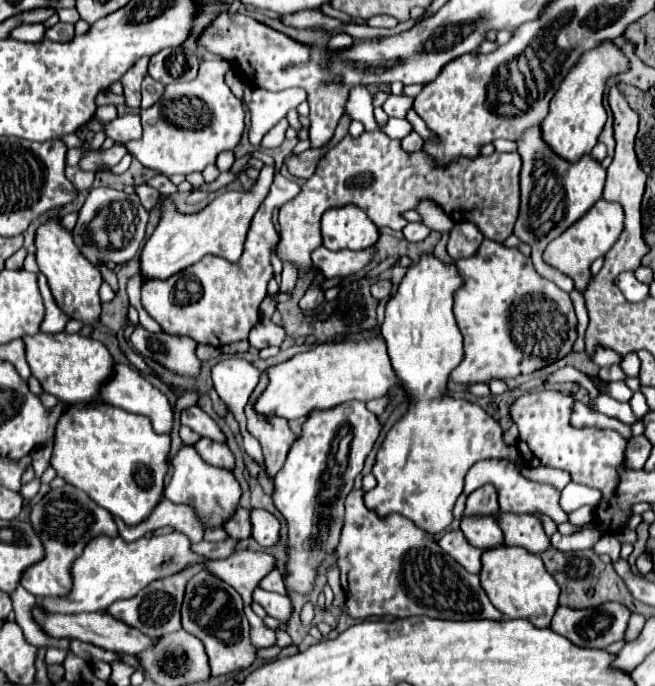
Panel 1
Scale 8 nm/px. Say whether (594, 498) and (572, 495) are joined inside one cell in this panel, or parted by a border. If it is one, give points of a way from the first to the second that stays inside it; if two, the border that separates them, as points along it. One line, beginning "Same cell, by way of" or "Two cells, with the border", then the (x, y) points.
Same cell, by way of (583, 495)

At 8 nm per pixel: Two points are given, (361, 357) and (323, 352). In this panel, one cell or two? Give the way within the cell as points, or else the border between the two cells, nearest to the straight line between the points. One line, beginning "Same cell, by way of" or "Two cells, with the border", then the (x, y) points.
Same cell, by way of (341, 357)

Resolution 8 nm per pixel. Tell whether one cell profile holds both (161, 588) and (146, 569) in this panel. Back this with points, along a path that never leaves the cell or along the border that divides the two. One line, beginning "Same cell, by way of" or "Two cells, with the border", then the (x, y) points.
Two cells, with the border (120, 600), (131, 599), (156, 579), (177, 574), (178, 571), (183, 571), (187, 566), (193, 565)

